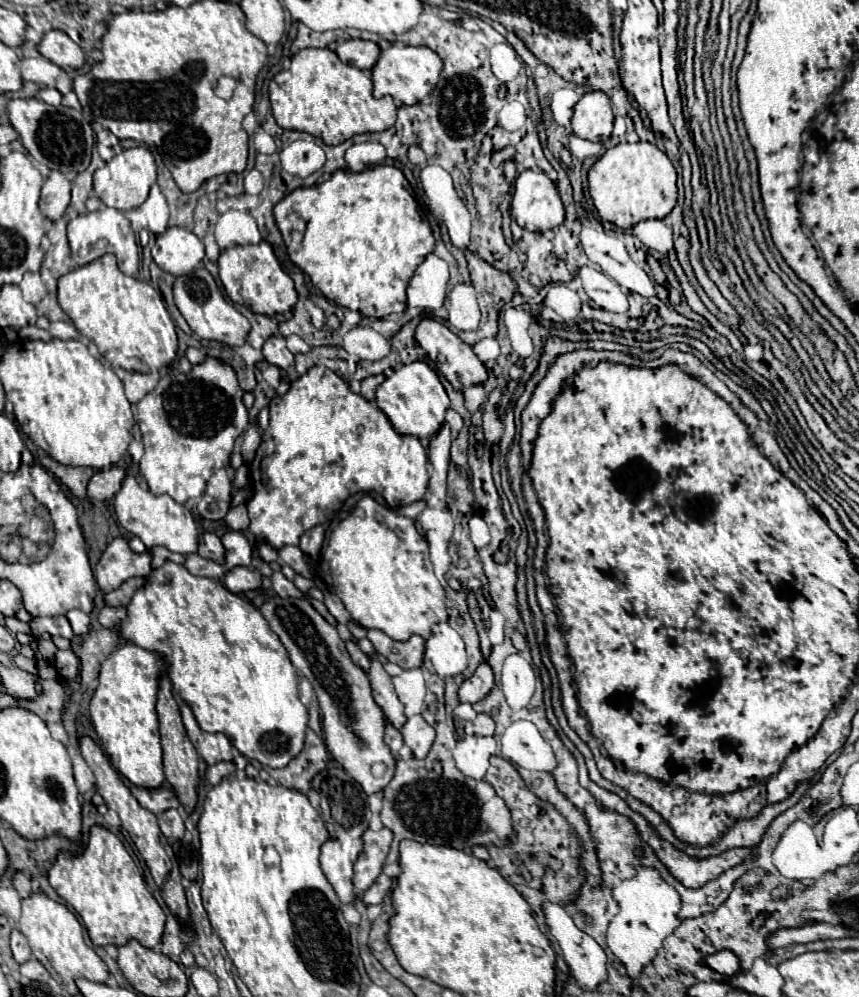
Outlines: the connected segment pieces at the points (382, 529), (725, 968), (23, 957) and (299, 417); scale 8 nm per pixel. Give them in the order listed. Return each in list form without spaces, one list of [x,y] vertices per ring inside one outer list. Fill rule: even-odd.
[[[370,495],[361,498],[348,515],[331,532],[329,544],[321,552],[319,576],[341,598],[353,622],[357,622],[359,626],[367,630],[377,628],[397,642],[405,642],[413,634],[429,638],[433,624],[447,622],[445,590],[437,580],[437,576],[433,574],[429,548],[418,533],[415,521],[384,508]]]
[[[721,950],[721,952],[715,952],[713,956],[705,956],[705,964],[709,964],[709,968],[713,968],[715,972],[721,972],[727,978],[733,978],[741,972],[739,956],[729,950]]]
[[[13,930],[13,934],[11,934],[11,950],[19,964],[23,964],[31,958],[31,948],[27,944],[27,938],[19,930]]]
[[[309,368],[307,374],[303,374],[299,380],[291,382],[291,388],[285,396],[281,398],[273,398],[271,404],[269,404],[269,416],[271,416],[271,424],[267,428],[267,432],[263,434],[263,446],[265,446],[265,452],[263,452],[263,458],[261,458],[261,468],[265,474],[259,476],[257,480],[257,488],[253,490],[253,496],[251,500],[247,502],[247,510],[249,510],[249,532],[255,534],[255,538],[263,538],[271,548],[279,550],[287,544],[299,544],[299,538],[305,530],[313,528],[319,524],[319,520],[329,520],[329,514],[327,510],[339,510],[341,504],[353,494],[353,492],[385,492],[385,502],[389,506],[407,506],[407,504],[413,504],[417,500],[423,500],[425,492],[427,492],[427,486],[429,486],[429,474],[427,474],[427,452],[425,448],[421,446],[419,438],[415,436],[401,436],[393,430],[391,422],[387,420],[387,416],[375,408],[373,402],[365,400],[363,396],[359,394],[353,394],[349,390],[349,384],[345,380],[341,380],[333,370],[329,368]]]

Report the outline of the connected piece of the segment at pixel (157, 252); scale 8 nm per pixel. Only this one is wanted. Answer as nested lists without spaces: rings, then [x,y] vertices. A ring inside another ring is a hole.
[[[173,226],[157,236],[151,254],[155,264],[165,272],[185,276],[199,266],[205,256],[205,246],[191,230]]]

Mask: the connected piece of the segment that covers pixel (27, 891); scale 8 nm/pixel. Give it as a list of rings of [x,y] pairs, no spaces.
[[[17,872],[17,874],[13,876],[13,886],[15,886],[15,890],[19,892],[19,896],[21,896],[21,898],[27,898],[27,896],[31,896],[31,894],[33,894],[31,880],[29,880],[27,876],[23,876],[21,872]]]

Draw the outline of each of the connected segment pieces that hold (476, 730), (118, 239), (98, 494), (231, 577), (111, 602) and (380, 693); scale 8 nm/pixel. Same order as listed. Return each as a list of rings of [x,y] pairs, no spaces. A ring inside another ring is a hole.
[[[477,714],[475,720],[465,724],[465,734],[489,734],[489,736],[493,736],[493,732],[495,732],[495,722],[487,714]]]
[[[99,208],[95,212],[81,214],[69,222],[67,234],[69,234],[71,256],[77,262],[77,266],[85,266],[85,264],[101,258],[103,254],[111,252],[117,256],[117,264],[119,264],[123,274],[127,274],[127,276],[137,274],[137,270],[139,270],[139,248],[135,242],[135,234],[131,230],[131,222],[123,216],[123,212],[119,212],[115,208]]]
[[[113,466],[107,470],[99,470],[89,480],[87,496],[91,500],[111,500],[121,490],[121,480],[125,480],[127,470],[121,466]]]
[[[237,566],[237,568],[231,568],[225,578],[223,578],[223,584],[233,592],[233,594],[245,594],[249,590],[257,590],[261,588],[261,574],[259,570],[255,568],[249,568],[249,566]]]
[[[137,576],[137,578],[129,578],[125,584],[121,584],[117,590],[105,594],[105,604],[107,606],[127,606],[135,594],[137,588],[141,588],[145,584],[145,578]]]
[[[363,638],[359,640],[359,648],[365,652],[365,654],[371,654],[371,670],[369,670],[369,682],[371,682],[371,688],[373,688],[373,698],[375,702],[381,706],[381,710],[389,716],[391,724],[395,728],[401,728],[405,724],[405,714],[403,714],[403,704],[399,702],[397,694],[395,694],[395,688],[393,688],[393,680],[391,676],[383,670],[383,664],[375,658],[375,648],[373,644]]]

